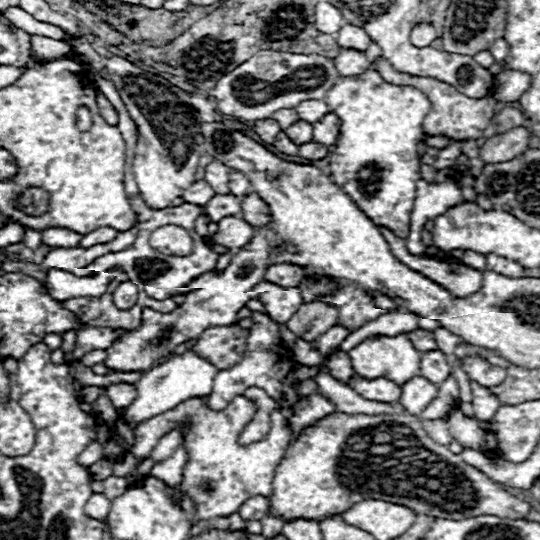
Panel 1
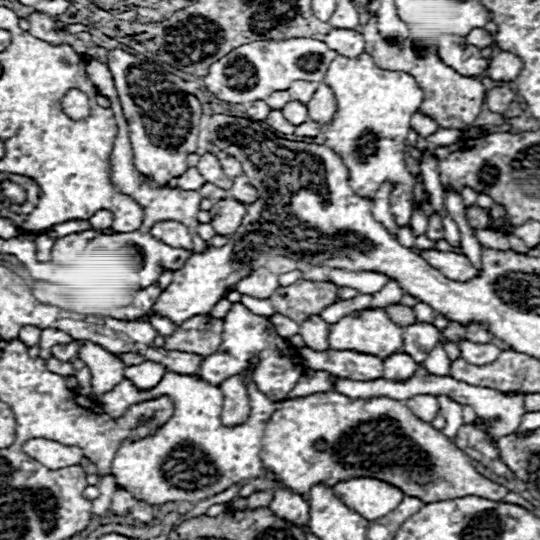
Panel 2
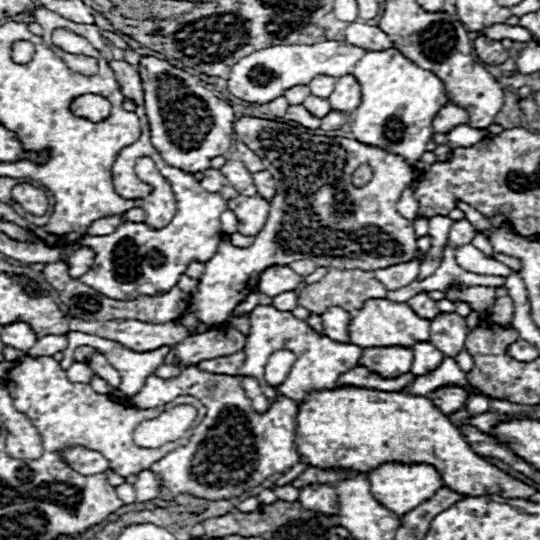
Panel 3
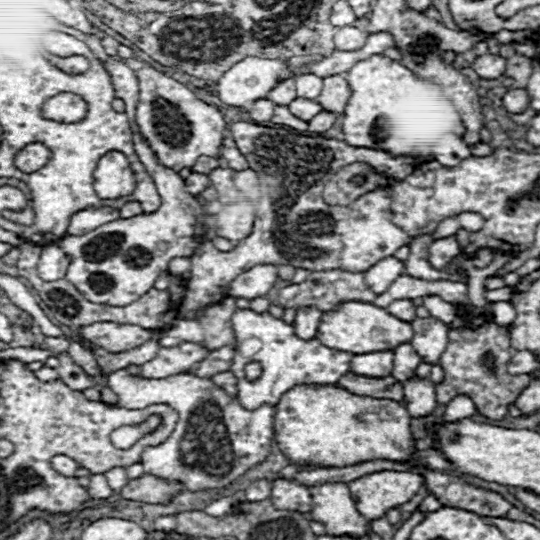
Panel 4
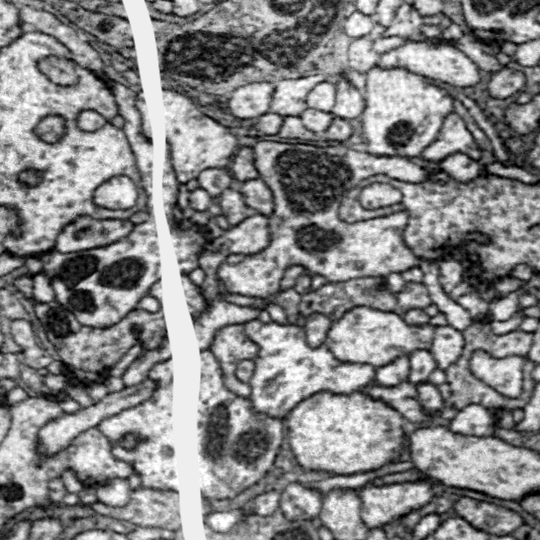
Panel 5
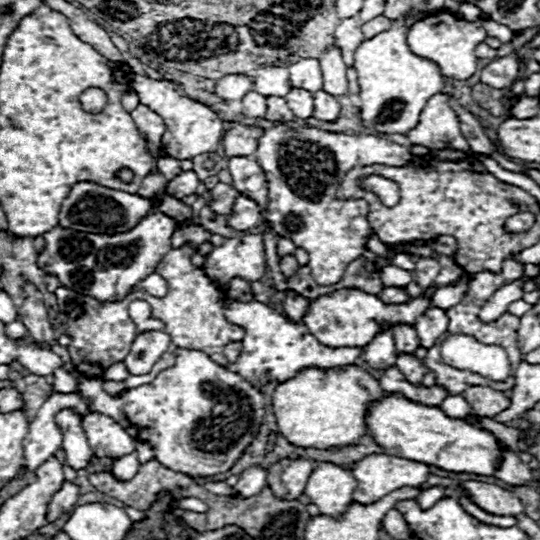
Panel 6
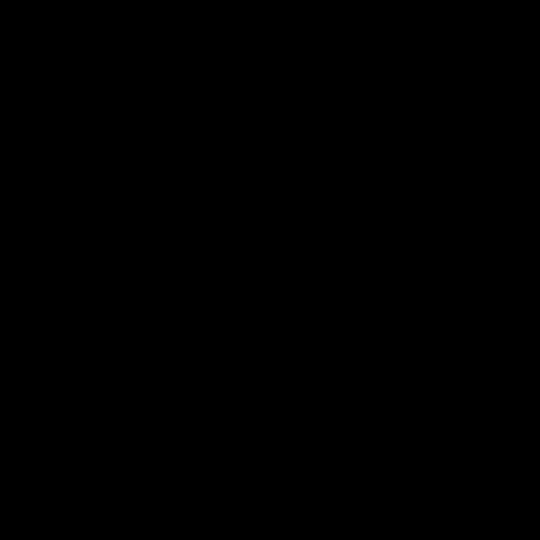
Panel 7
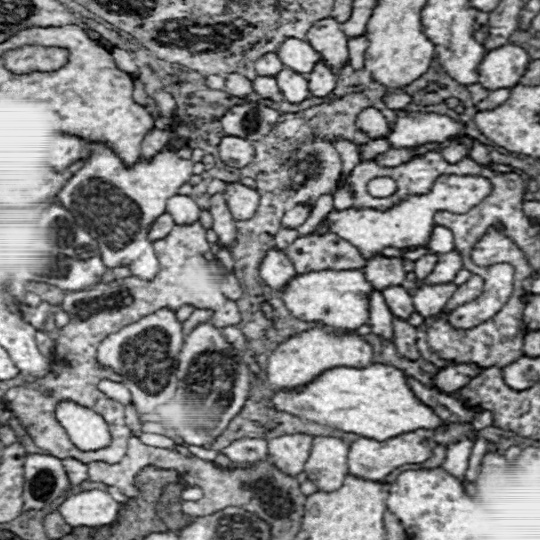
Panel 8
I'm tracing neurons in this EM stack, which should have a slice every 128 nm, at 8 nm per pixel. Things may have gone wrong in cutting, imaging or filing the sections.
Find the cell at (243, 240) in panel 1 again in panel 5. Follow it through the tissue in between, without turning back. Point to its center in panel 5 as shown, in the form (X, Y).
(250, 236)

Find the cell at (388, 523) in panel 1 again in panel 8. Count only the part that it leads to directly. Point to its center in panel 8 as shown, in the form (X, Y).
(369, 459)

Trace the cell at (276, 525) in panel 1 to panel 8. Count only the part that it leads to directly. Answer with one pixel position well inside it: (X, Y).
(245, 453)

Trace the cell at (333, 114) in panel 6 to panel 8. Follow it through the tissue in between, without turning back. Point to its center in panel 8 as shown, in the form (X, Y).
(322, 82)

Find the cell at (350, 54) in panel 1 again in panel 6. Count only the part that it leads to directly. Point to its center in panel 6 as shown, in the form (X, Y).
(348, 36)

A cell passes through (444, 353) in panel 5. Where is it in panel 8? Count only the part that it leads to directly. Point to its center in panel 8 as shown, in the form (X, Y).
(430, 300)

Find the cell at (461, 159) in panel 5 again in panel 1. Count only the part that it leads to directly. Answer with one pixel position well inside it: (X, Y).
(453, 151)

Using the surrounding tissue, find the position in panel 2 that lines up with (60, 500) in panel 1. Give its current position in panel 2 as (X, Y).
(47, 491)

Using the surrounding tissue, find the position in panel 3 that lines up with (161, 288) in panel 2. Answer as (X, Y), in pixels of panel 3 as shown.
(188, 293)

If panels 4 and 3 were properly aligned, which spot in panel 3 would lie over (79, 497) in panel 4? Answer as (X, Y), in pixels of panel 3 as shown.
(104, 495)

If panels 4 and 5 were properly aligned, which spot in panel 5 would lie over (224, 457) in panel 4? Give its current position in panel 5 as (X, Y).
(237, 475)

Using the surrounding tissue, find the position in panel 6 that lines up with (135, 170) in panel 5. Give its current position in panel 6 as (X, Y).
(137, 153)

